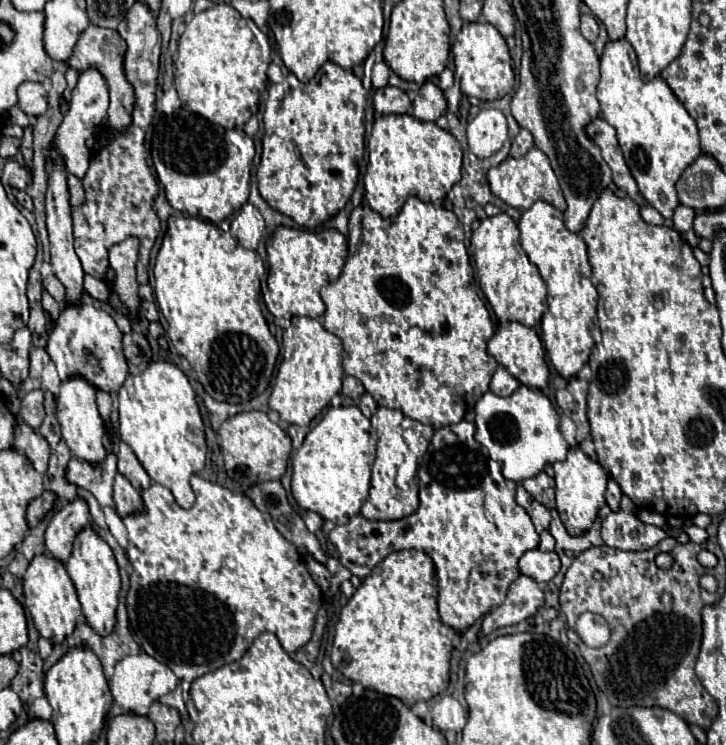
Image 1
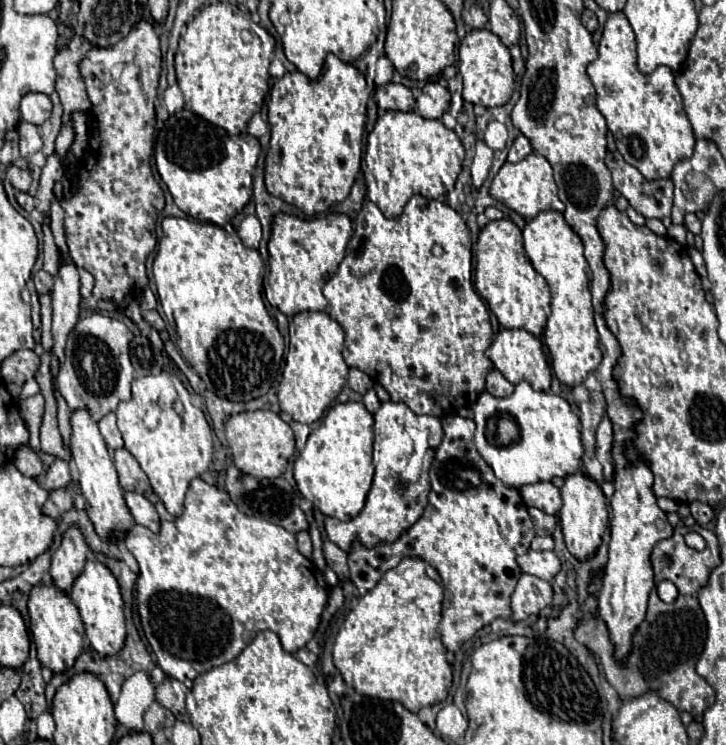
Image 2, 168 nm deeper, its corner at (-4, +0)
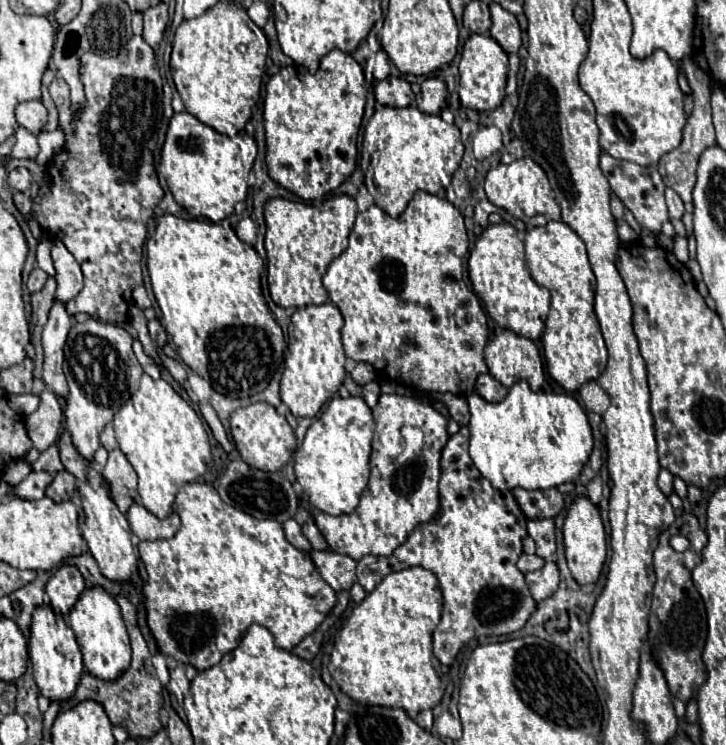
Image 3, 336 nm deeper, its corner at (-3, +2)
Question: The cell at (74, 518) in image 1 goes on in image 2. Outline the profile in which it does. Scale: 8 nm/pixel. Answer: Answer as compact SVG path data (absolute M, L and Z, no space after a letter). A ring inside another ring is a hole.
M70 527L64 533L62 543L56 549L56 553L52 557L52 565L50 565L50 577L60 591L68 591L72 587L74 579L82 573L88 551L90 549L88 549L80 529Z

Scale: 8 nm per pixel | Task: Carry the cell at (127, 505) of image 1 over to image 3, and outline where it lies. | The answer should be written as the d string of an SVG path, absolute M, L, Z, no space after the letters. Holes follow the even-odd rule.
M133 503L127 511L127 519L131 525L131 531L143 541L155 541L155 539L169 539L179 531L179 517L173 513L167 519L159 519L153 513L149 513L143 505Z

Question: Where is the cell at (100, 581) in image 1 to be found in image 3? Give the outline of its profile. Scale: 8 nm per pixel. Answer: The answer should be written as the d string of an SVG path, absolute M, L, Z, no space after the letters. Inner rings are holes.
M101 585L85 587L85 591L77 599L75 607L71 609L67 621L69 621L69 627L77 635L77 641L81 645L81 653L83 653L83 665L89 673L93 673L99 679L111 681L111 679L117 679L129 667L131 645L129 645L129 635L127 635L125 623L123 623L119 603Z

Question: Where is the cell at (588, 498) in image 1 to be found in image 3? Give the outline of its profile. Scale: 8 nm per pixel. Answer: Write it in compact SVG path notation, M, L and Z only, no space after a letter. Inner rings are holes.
M575 495L567 515L565 515L565 525L563 525L563 541L565 541L565 557L567 557L567 565L571 569L571 575L575 577L575 581L579 585L587 585L587 583L595 583L599 579L605 555L607 555L607 535L605 535L605 527L599 515L597 505L593 505L589 501L589 497L585 495Z

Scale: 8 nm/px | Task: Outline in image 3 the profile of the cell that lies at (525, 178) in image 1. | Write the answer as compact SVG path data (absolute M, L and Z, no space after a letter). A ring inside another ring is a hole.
M531 157L517 159L509 165L501 163L495 169L491 169L485 177L485 193L493 205L509 211L511 215L515 215L517 219L521 219L529 227L545 225L547 221L561 217L561 209L553 197L553 189L549 185L549 179L547 179L545 171Z

